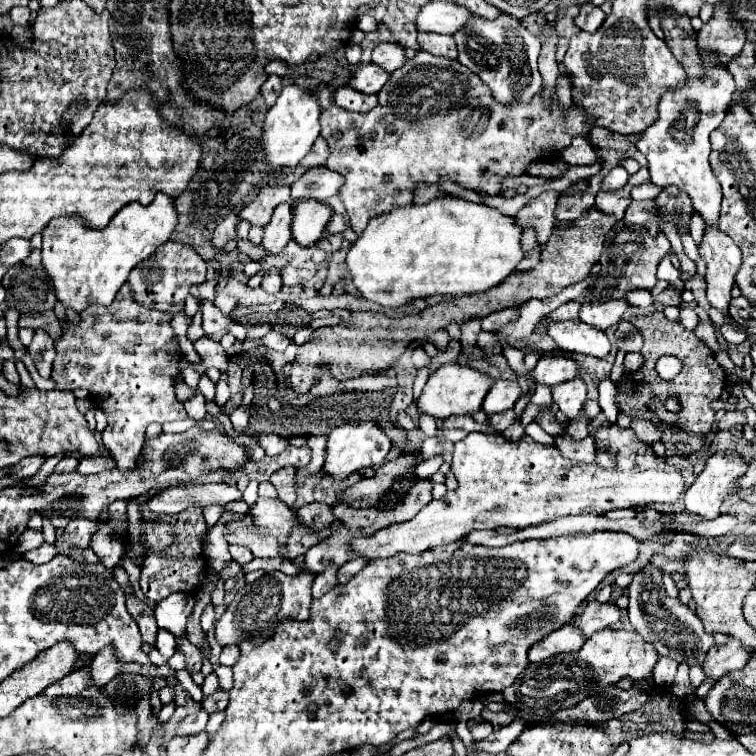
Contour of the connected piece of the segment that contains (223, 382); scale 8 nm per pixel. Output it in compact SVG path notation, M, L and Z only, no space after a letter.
M227 372L221 373L220 381L216 385L216 395L214 395L214 401L218 405L226 405L230 399L230 389L228 389L228 375Z

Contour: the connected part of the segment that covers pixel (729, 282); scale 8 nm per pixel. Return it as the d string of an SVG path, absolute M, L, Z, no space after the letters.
M706 229L704 241L700 245L700 257L708 265L706 273L708 303L722 311L724 315L728 315L730 289L734 285L734 275L742 263L740 247L736 247L736 243L732 243L732 239L720 233L718 229L716 231Z

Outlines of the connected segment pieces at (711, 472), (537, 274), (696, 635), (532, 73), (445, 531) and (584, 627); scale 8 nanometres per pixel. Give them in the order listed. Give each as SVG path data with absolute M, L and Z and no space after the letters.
M736 451L716 453L706 461L694 485L684 491L686 511L704 519L716 519L726 495L736 493L736 481L744 477L746 465Z
M592 207L590 215L586 215L586 217L590 217L590 225L574 223L572 227L568 227L564 231L560 231L560 229L554 231L550 235L550 241L548 241L546 249L542 251L540 263L534 269L530 269L526 273L512 273L508 279L504 279L504 283L500 283L498 287L494 287L486 293L464 295L458 301L442 301L434 307L424 309L418 315L406 315L406 317L396 317L396 319L386 317L384 313L376 313L376 311L348 309L350 315L352 315L352 321L342 319L338 325L320 327L320 329L314 331L314 335L308 343L298 347L294 363L302 365L304 369L292 369L292 387L298 393L308 393L310 387L314 387L314 383L320 375L320 367L328 367L336 381L354 379L354 377L360 377L368 371L386 371L398 361L400 353L410 343L420 341L422 337L428 337L434 331L446 329L452 321L462 325L468 319L474 319L474 317L482 319L482 317L486 317L494 311L508 309L508 307L518 307L518 305L522 305L530 299L554 297L564 287L586 279L590 275L592 265L600 261L600 253L602 253L606 233L616 223L612 215L602 213L596 207Z
M646 567L638 575L634 575L634 581L628 587L628 617L632 627L656 647L656 651L676 663L688 663L700 665L704 661L704 655L710 647L714 647L714 637L704 631L704 625L700 617L680 599L672 599L666 595L662 585L662 571L656 567Z
M506 15L506 25L498 19L472 19L466 29L454 35L454 39L458 45L458 61L480 75L498 103L530 103L532 97L542 91L542 77L538 71L538 53L542 43L522 27L518 19Z
M618 425L600 427L596 431L596 463L576 463L568 461L560 455L556 447L546 447L524 435L520 441L508 441L498 433L470 433L466 439L454 445L454 459L452 459L452 473L458 479L458 489L448 491L442 505L428 503L414 519L404 523L388 525L376 531L370 537L356 537L352 539L352 551L360 557L374 561L374 559L388 559L398 553L412 553L418 555L438 545L454 543L464 539L474 529L524 529L528 525L538 525L544 521L552 521L566 515L582 515L594 513L604 515L606 511L626 509L636 505L648 503L672 503L680 497L686 489L682 475L672 467L672 463L664 461L652 453L652 447L638 441L632 429L622 429Z
M590 599L586 609L580 615L576 615L574 619L570 619L570 625L578 627L582 631L582 635L586 639L590 639L592 633L614 625L620 619L620 613L622 611L612 603L598 603L596 599Z

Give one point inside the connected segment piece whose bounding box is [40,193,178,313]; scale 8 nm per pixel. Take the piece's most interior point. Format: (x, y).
(87, 266)

